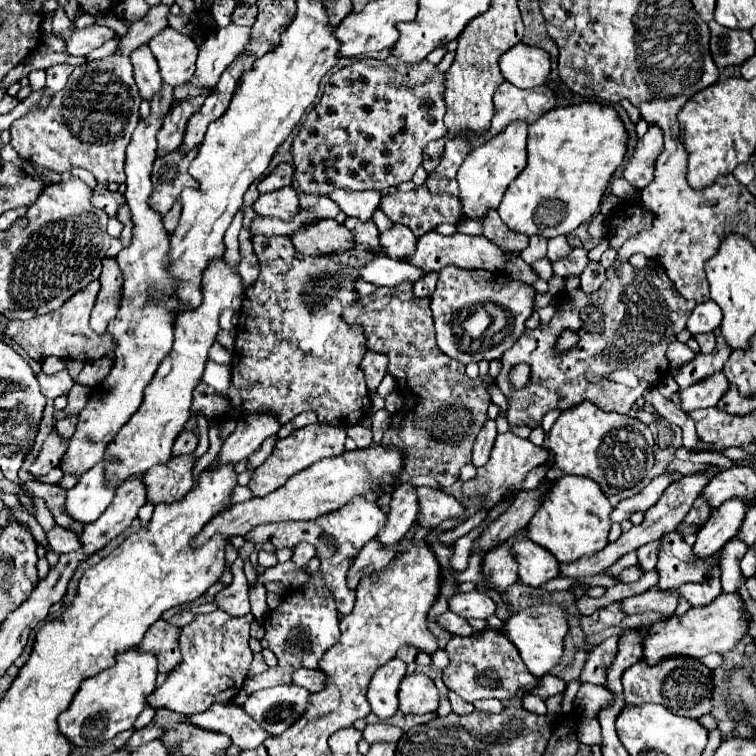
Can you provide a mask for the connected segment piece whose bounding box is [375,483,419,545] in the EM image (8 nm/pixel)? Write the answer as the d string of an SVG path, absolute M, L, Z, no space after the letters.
M409 483L399 485L391 497L393 499L391 499L391 511L387 515L389 517L387 525L375 537L381 545L395 545L417 519L415 515L419 505L417 505L417 495L413 485Z

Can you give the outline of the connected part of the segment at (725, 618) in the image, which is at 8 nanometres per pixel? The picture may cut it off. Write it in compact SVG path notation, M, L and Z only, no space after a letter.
M721 593L715 601L703 607L691 607L685 615L671 615L661 623L653 623L643 639L643 661L647 665L657 665L667 657L693 657L699 659L709 653L725 653L737 645L749 627L751 615L741 613L745 607L737 593Z

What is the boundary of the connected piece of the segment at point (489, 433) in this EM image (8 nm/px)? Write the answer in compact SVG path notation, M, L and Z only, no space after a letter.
M487 421L485 427L481 429L481 433L477 435L477 441L473 445L473 457L471 457L471 463L479 469L483 467L487 461L489 461L489 455L491 455L491 449L493 449L493 443L495 443L495 421Z

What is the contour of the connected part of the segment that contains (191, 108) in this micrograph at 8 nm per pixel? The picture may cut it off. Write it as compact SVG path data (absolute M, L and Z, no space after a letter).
M205 95L173 105L173 109L167 113L167 117L163 121L161 131L157 133L157 157L163 157L181 147L185 125L189 121L189 117L203 105L203 101L205 101Z

